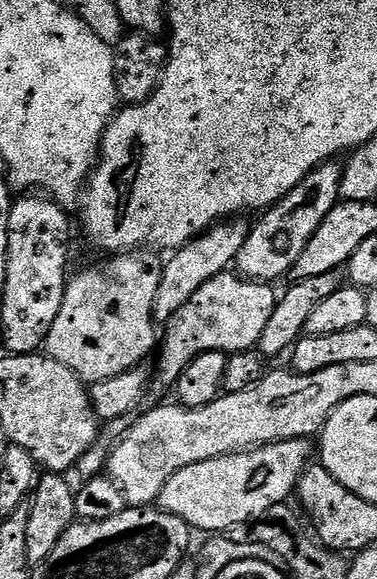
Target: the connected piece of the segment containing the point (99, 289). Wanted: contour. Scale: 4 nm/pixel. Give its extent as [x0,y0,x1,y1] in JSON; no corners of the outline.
[44,248,163,384]

